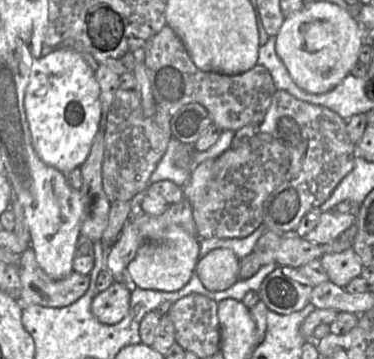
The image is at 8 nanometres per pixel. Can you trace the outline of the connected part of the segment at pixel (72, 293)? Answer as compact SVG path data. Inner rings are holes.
M31 246L21 255L17 270L22 284L17 301L22 308L30 305L66 307L81 298L90 285L89 275L74 271L63 279L51 278L40 267Z

